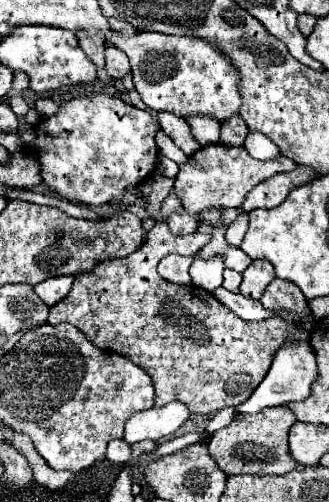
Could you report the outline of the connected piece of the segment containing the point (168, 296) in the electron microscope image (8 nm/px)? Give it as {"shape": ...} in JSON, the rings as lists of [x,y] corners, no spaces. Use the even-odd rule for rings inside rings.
{"shape":[[[152,173],[152,179],[144,179],[140,185],[142,195],[148,201],[148,211],[156,217],[156,225],[148,231],[148,237],[144,245],[134,251],[132,255],[124,259],[112,259],[98,263],[94,271],[76,275],[74,287],[60,303],[50,307],[48,323],[70,323],[78,327],[88,341],[92,341],[102,351],[114,351],[118,355],[128,357],[132,363],[142,367],[154,383],[156,399],[154,405],[162,407],[172,401],[182,401],[188,405],[192,413],[216,413],[224,407],[234,407],[236,403],[244,403],[248,395],[260,385],[260,381],[266,377],[272,357],[284,343],[302,343],[308,333],[294,323],[288,323],[280,317],[270,317],[264,321],[244,321],[238,315],[234,315],[226,305],[222,305],[212,293],[200,291],[194,285],[176,285],[166,279],[162,279],[156,271],[158,261],[168,254],[194,257],[212,238],[213,229],[206,223],[200,221],[200,227],[186,237],[174,237],[166,225],[158,217],[160,201],[172,190],[174,178],[164,177],[160,173]]]}

